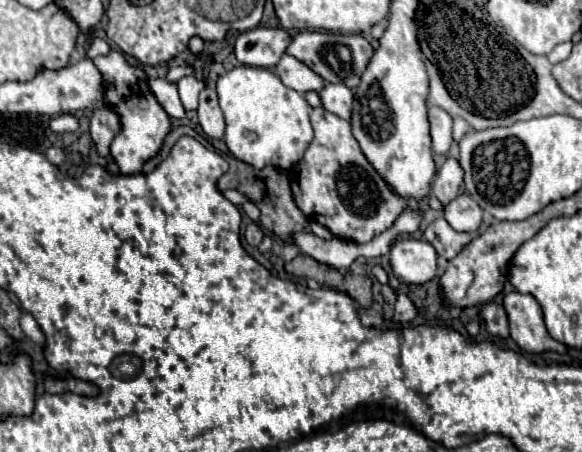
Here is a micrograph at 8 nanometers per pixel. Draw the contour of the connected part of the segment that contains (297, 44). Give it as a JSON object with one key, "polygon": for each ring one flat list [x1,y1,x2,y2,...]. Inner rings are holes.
{"polygon":[[299,32,293,38,293,42,287,46,287,54,307,64,311,70,323,76,325,82,343,82,345,86,355,90,373,54,373,48,363,36,345,36,345,34,331,34,331,32]]}

